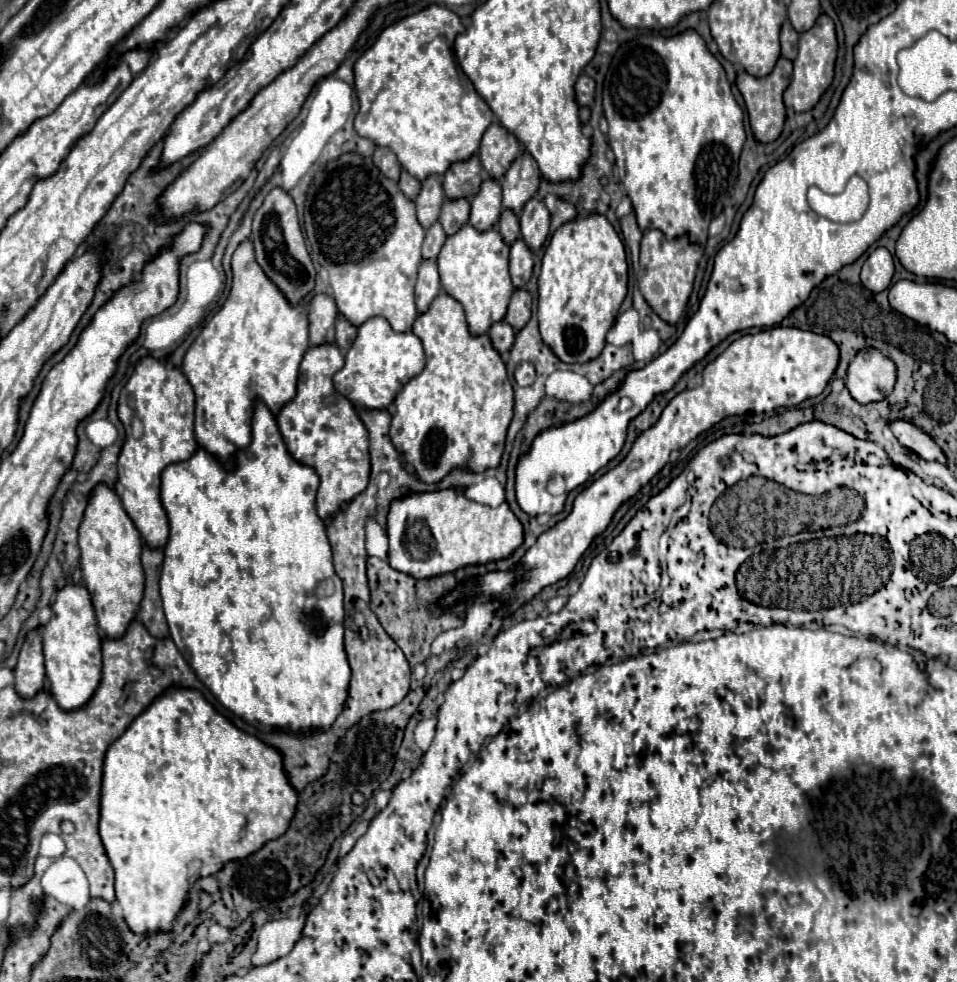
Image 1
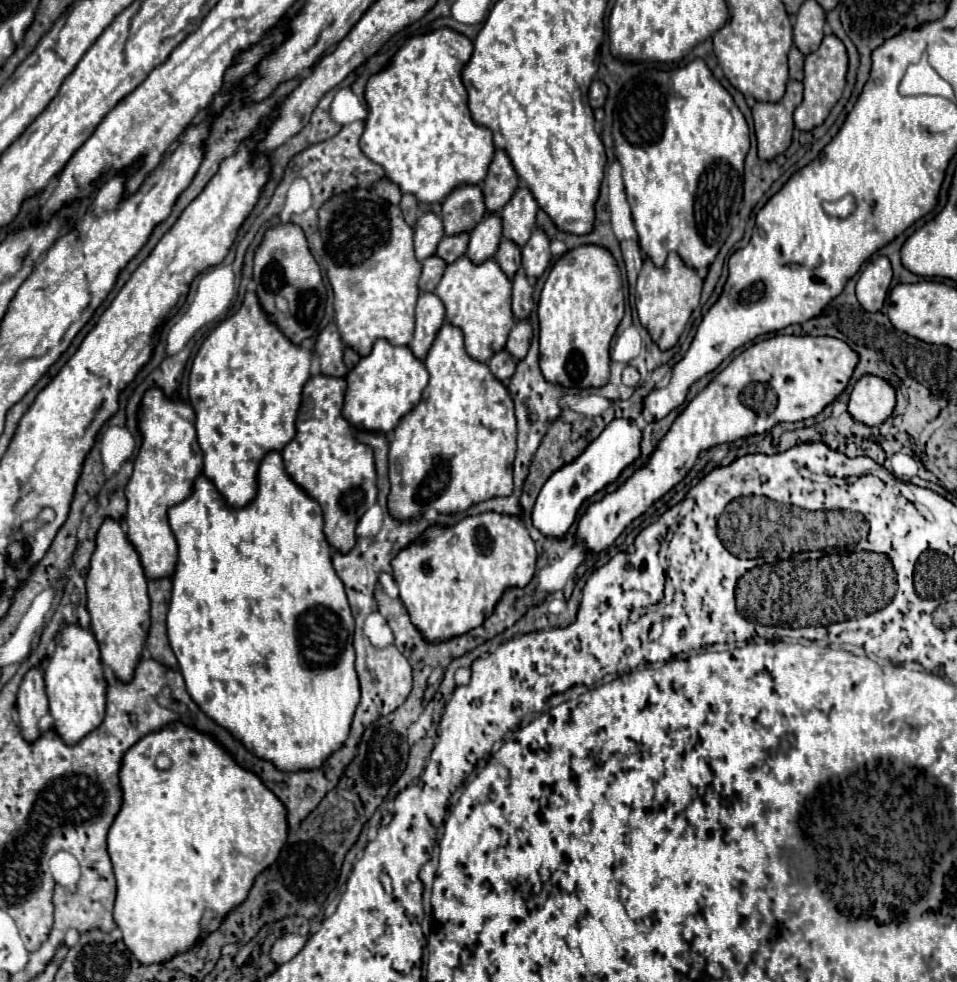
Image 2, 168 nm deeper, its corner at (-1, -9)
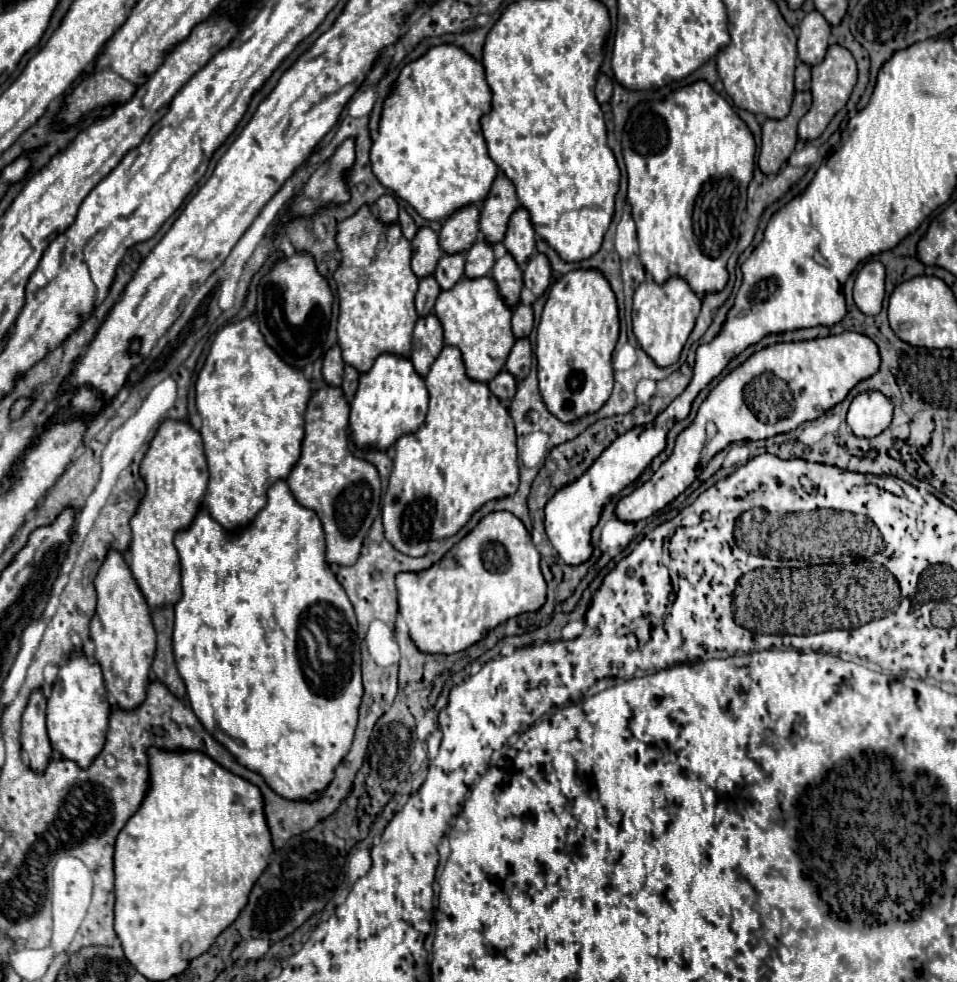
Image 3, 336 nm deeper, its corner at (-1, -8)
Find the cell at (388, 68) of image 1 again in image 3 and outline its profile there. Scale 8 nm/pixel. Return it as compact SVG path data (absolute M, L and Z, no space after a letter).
M439 45L439 47L431 47L421 59L409 63L407 67L403 67L395 87L393 87L393 93L391 97L387 97L385 101L385 109L383 109L383 115L381 115L381 121L379 121L379 137L377 141L373 141L373 147L371 147L371 165L373 165L373 173L377 177L377 181L391 189L399 199L407 201L423 219L427 221L445 221L451 213L467 207L467 205L477 205L481 207L483 201L487 199L489 195L489 189L491 189L491 183L495 181L499 169L497 165L493 163L493 159L489 157L487 153L487 145L485 145L485 137L483 137L483 131L481 131L481 117L485 113L491 111L491 89L485 81L485 73L483 73L483 65L479 61L475 61L467 51L459 49L459 47L453 47L453 45Z

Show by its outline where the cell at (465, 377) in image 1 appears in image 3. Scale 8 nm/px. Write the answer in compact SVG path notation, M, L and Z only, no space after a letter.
M443 347L441 355L435 359L435 363L431 365L427 377L425 377L425 383L427 383L427 389L429 389L429 413L427 413L427 419L425 419L425 425L417 431L417 433L411 433L411 435L405 435L401 437L397 443L395 443L395 465L393 465L393 471L391 471L391 477L389 477L389 487L387 487L387 493L385 493L385 503L383 503L383 525L385 525L385 539L401 553L409 555L409 557L425 557L429 553L429 541L443 541L447 537L453 537L457 531L461 531L467 521L471 519L471 515L481 509L487 501L493 501L493 499L503 499L503 497L509 497L517 491L519 487L519 461L517 461L517 445L515 445L515 427L513 427L513 419L509 417L507 409L501 405L501 401L497 401L497 397L493 397L493 393L489 393L489 387L485 383L477 383L477 381L471 381L467 375L465 375L465 365L463 365L463 359L461 359L461 353L457 347Z

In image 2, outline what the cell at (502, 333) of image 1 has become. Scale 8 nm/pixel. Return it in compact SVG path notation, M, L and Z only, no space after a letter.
M503 348L503 350L499 350L499 352L495 352L489 360L487 360L487 366L491 368L491 372L501 380L501 382L507 382L511 376L513 376L513 372L515 372L515 358Z

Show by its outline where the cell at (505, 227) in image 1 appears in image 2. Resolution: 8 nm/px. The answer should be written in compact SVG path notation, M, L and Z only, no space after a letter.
M503 238L495 254L495 260L499 262L501 270L511 278L521 268L521 248L513 240Z

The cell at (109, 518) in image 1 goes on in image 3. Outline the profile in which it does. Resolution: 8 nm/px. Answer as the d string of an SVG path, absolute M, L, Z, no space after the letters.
M109 551L105 563L95 577L97 611L91 621L91 639L95 643L95 659L103 671L107 691L115 703L133 711L145 701L147 685L151 681L151 663L155 657L155 629L149 617L149 607L123 559L121 553Z

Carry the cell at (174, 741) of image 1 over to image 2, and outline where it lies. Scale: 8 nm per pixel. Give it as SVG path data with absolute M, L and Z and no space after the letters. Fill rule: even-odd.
M169 722L165 728L151 732L147 736L143 736L139 742L135 742L121 760L119 782L121 782L121 790L123 790L123 802L121 802L121 808L107 834L107 850L109 850L109 858L113 862L113 870L115 870L115 878L117 878L117 900L115 900L115 908L113 908L113 918L115 918L117 928L123 934L125 946L131 950L131 954L141 964L165 962L171 956L189 950L195 944L195 940L201 940L207 934L211 934L213 930L217 930L223 916L227 912L231 912L233 906L237 906L237 902L245 900L249 886L253 886L253 878L261 870L265 870L265 866L271 866L275 862L275 858L279 856L279 850L283 848L283 844L287 840L287 832L289 832L287 810L285 810L283 802L261 782L261 778L255 772L245 770L235 762L233 754L227 748L223 748L215 740L215 736L203 734L183 722ZM159 760L171 760L171 768L157 770Z

